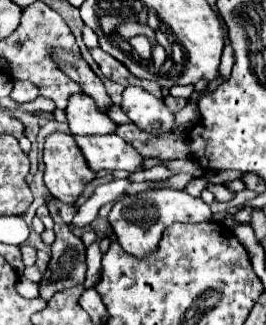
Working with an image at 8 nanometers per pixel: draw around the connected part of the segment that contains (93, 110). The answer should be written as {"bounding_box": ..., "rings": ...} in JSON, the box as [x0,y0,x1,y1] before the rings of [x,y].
{"bounding_box":[66,93,114,135],"rings":[[[78,93],[70,97],[66,107],[66,117],[72,135],[94,135],[94,133],[114,133],[114,121],[104,115],[92,97]]]}

